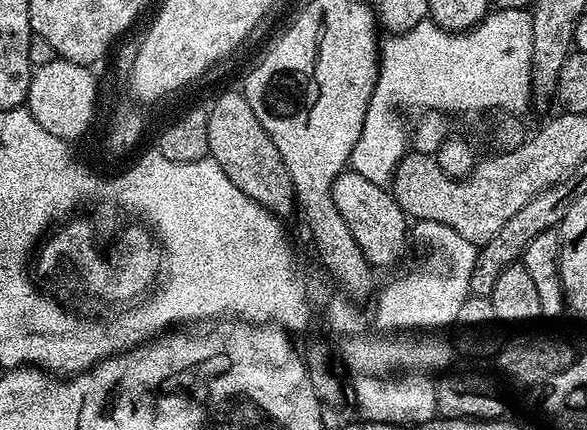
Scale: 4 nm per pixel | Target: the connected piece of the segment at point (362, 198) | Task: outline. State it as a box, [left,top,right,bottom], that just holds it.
[333,170,411,269]

